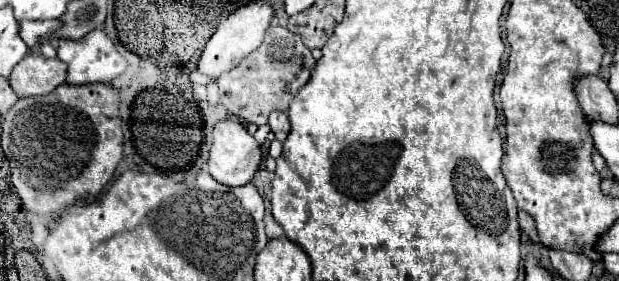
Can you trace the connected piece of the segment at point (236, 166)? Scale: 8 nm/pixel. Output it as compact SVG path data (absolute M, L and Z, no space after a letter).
M233 119L219 121L213 129L213 145L209 151L209 173L223 185L239 187L253 179L261 161L261 147L259 143L247 133L247 129Z

